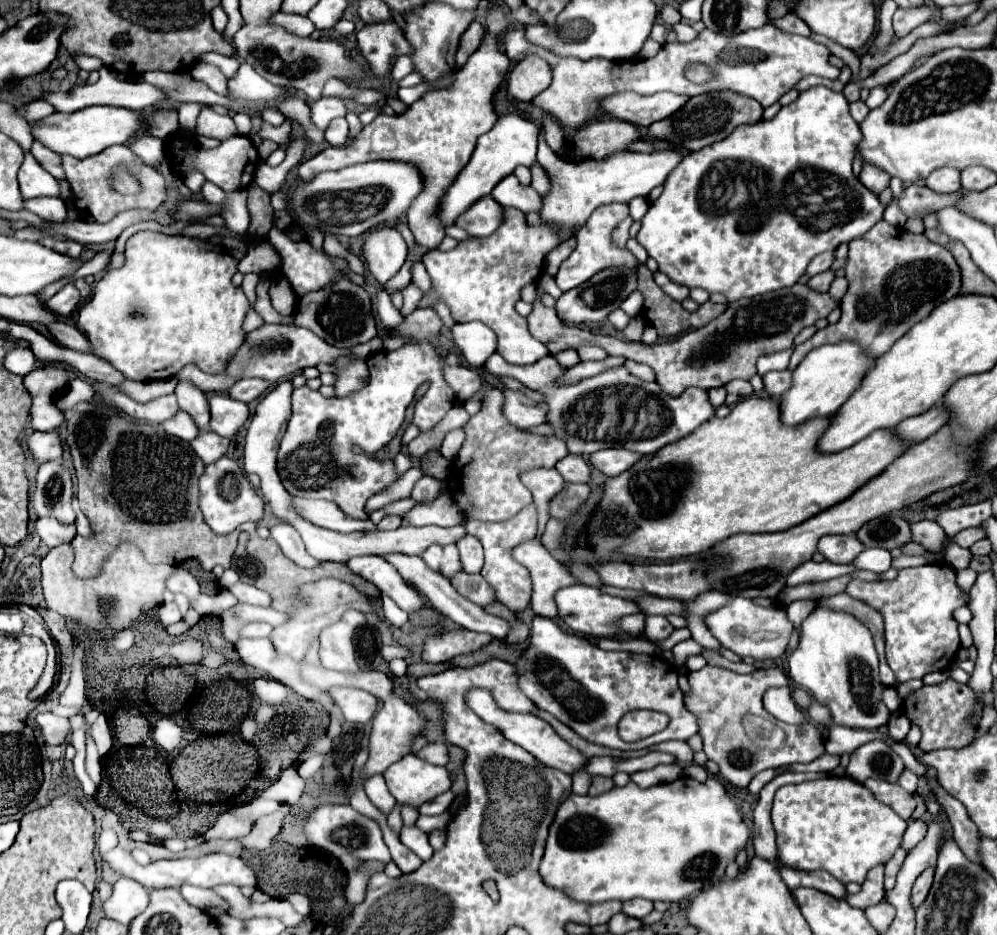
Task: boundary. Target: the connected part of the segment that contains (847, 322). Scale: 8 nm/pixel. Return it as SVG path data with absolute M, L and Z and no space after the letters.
M880 220L862 240L850 244L844 272L848 292L840 300L840 322L818 330L810 340L796 346L788 366L790 370L794 370L810 350L824 344L836 344L836 340L858 340L870 356L882 356L916 322L926 318L934 306L954 298L962 286L960 266L950 250L930 242L924 234L910 234L884 220Z

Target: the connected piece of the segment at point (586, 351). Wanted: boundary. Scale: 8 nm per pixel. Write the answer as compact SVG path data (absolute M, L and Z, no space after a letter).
M581 345L576 349L581 361L603 360L608 356L606 351L595 345Z

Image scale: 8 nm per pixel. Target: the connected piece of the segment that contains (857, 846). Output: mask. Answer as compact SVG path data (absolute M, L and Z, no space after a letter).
M828 776L776 792L772 808L778 860L798 870L826 870L842 884L866 880L870 868L886 864L902 844L906 820L848 776Z

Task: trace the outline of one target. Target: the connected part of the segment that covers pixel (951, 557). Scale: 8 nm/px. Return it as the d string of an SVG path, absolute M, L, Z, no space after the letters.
M951 543L946 549L944 561L956 571L959 571L968 568L971 557L970 550Z

